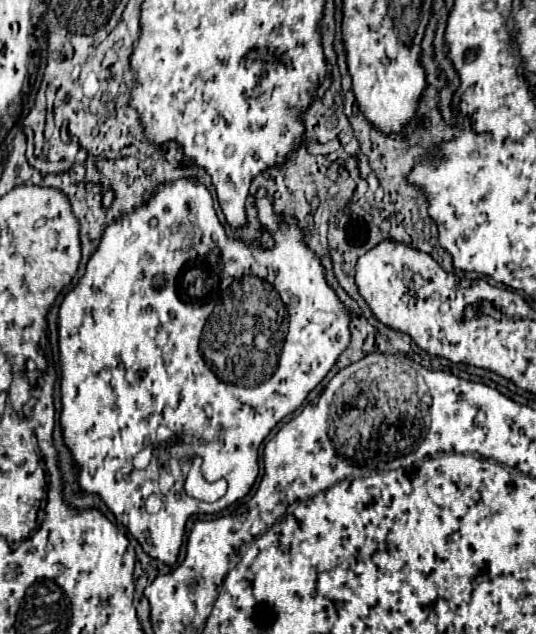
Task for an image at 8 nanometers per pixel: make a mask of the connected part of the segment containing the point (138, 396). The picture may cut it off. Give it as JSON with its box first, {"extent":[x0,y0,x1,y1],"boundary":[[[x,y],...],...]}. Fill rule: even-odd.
{"extent":[59,178,351,566],"boundary":[[[179,178],[179,180],[173,180],[173,182],[163,182],[163,184],[159,184],[159,186],[157,186],[157,188],[155,188],[155,192],[153,192],[153,194],[151,194],[151,196],[149,196],[149,200],[145,200],[145,202],[143,202],[143,204],[141,204],[141,206],[137,206],[137,208],[133,208],[133,210],[129,210],[129,212],[125,212],[125,214],[123,214],[123,216],[121,216],[121,218],[117,218],[117,220],[113,220],[113,222],[111,222],[111,224],[109,224],[109,226],[107,226],[107,228],[105,228],[105,232],[103,232],[103,236],[101,236],[101,240],[99,240],[99,244],[97,244],[97,248],[95,248],[95,252],[93,252],[93,256],[91,256],[91,258],[89,258],[89,262],[87,262],[87,270],[85,270],[85,274],[83,274],[83,278],[81,278],[81,280],[79,280],[79,284],[77,284],[77,286],[75,286],[75,288],[73,288],[73,290],[71,290],[71,292],[69,292],[69,294],[67,294],[67,296],[65,296],[65,298],[63,298],[63,302],[61,302],[61,308],[59,308],[59,362],[61,362],[61,400],[63,400],[63,412],[61,412],[61,430],[63,430],[63,442],[65,442],[65,446],[67,446],[67,448],[69,448],[69,452],[71,452],[71,456],[73,456],[73,462],[75,462],[75,466],[77,466],[77,468],[79,468],[79,474],[77,474],[77,486],[79,486],[79,492],[81,492],[81,494],[97,494],[97,496],[99,496],[99,498],[101,498],[101,500],[103,500],[103,502],[105,502],[105,506],[107,506],[107,508],[109,508],[109,510],[111,510],[111,512],[113,512],[113,514],[115,514],[115,518],[117,518],[117,522],[121,522],[121,524],[123,524],[123,526],[125,526],[125,528],[127,528],[127,530],[129,530],[129,532],[131,532],[131,534],[133,534],[133,538],[135,538],[135,540],[137,540],[137,542],[139,542],[139,544],[141,544],[141,548],[143,548],[143,550],[145,550],[145,552],[147,552],[147,554],[149,554],[149,556],[151,556],[151,558],[155,558],[155,560],[159,560],[159,562],[163,562],[163,564],[167,564],[167,566],[173,566],[173,564],[175,564],[175,562],[177,562],[177,554],[179,554],[179,548],[181,548],[181,538],[183,538],[183,526],[185,526],[185,524],[187,524],[187,520],[189,520],[189,518],[191,518],[191,516],[195,516],[195,514],[200,514],[200,513],[205,513],[205,514],[215,514],[215,513],[218,513],[218,512],[220,512],[220,511],[222,511],[222,510],[223,510],[223,508],[227,508],[227,506],[229,506],[229,504],[233,504],[233,502],[235,502],[235,500],[239,500],[239,498],[243,498],[243,496],[247,496],[247,494],[249,494],[249,490],[251,490],[251,486],[253,486],[253,482],[255,482],[255,478],[257,478],[257,472],[259,472],[259,466],[257,466],[257,452],[259,452],[259,446],[261,446],[261,442],[263,442],[263,440],[265,440],[265,438],[267,438],[267,434],[269,434],[269,432],[271,432],[271,430],[273,430],[273,428],[275,428],[275,424],[277,424],[277,422],[279,422],[279,420],[283,420],[283,418],[285,418],[285,416],[287,416],[287,414],[291,414],[291,412],[293,412],[293,410],[295,410],[295,408],[299,408],[299,406],[301,406],[301,404],[303,404],[303,400],[305,400],[305,398],[307,398],[307,394],[309,394],[309,392],[311,392],[311,390],[313,390],[313,388],[315,388],[315,386],[317,386],[317,384],[319,384],[319,382],[321,382],[321,380],[323,380],[323,378],[325,378],[325,376],[327,376],[327,372],[329,372],[329,371],[330,371],[330,370],[331,370],[331,368],[332,368],[332,367],[333,367],[333,366],[334,366],[334,364],[335,364],[335,363],[336,363],[336,361],[337,361],[337,359],[338,359],[338,358],[339,358],[339,356],[340,356],[340,355],[341,355],[341,353],[342,353],[342,352],[343,352],[343,351],[344,351],[344,350],[345,350],[345,349],[346,349],[346,348],[347,348],[347,347],[348,347],[348,346],[349,346],[349,342],[351,342],[351,330],[349,330],[349,322],[351,322],[351,312],[349,312],[349,310],[347,310],[347,308],[345,308],[345,304],[343,304],[343,302],[341,302],[341,300],[339,300],[339,296],[337,296],[337,294],[335,294],[335,290],[333,290],[333,288],[331,288],[331,286],[329,286],[329,284],[327,284],[327,282],[325,282],[325,270],[323,270],[323,264],[321,264],[321,260],[319,260],[319,258],[317,258],[317,254],[315,254],[315,252],[313,252],[313,250],[311,250],[311,248],[309,248],[309,246],[307,246],[307,242],[305,242],[305,232],[303,232],[303,226],[301,226],[301,224],[299,224],[299,222],[297,222],[297,218],[295,218],[295,216],[289,216],[289,214],[279,214],[279,212],[275,212],[275,208],[273,208],[273,206],[275,206],[275,204],[273,204],[273,198],[269,198],[269,192],[267,192],[267,190],[265,190],[265,188],[259,188],[259,190],[257,190],[257,194],[255,194],[255,208],[257,208],[257,220],[259,220],[259,224],[261,224],[261,230],[263,230],[263,232],[267,232],[267,234],[271,234],[271,236],[275,236],[275,246],[273,246],[273,248],[263,248],[263,246],[261,246],[261,240],[259,240],[259,238],[255,238],[255,240],[251,240],[251,242],[243,242],[243,240],[239,240],[239,238],[229,238],[229,236],[227,236],[227,232],[225,232],[225,228],[223,228],[223,226],[221,226],[221,224],[219,224],[219,218],[217,218],[217,214],[216,214],[216,211],[215,211],[215,208],[213,208],[213,198],[211,198],[211,194],[209,194],[209,190],[207,190],[207,188],[205,188],[205,186],[203,186],[203,184],[201,184],[201,182],[197,182],[197,180],[195,180],[195,178]],[[217,294],[221,294],[221,302],[223,302],[223,306],[225,306],[225,308],[223,308],[223,312],[221,312],[221,322],[225,322],[225,324],[227,324],[227,326],[229,326],[229,328],[227,328],[227,330],[203,330],[203,328],[205,328],[205,324],[206,324],[206,322],[207,322],[207,321],[208,321],[208,319],[209,319],[209,317],[210,317],[210,315],[211,315],[211,314],[212,314],[212,311],[213,311],[213,302],[217,302]],[[281,320],[287,320],[287,336],[285,336],[285,342],[283,342],[283,350],[281,350]],[[157,426],[167,426],[167,428],[171,428],[171,430],[183,430],[183,434],[191,434],[191,436],[195,436],[195,438],[197,438],[197,442],[199,442],[199,450],[197,450],[197,452],[199,452],[199,456],[201,456],[201,458],[203,458],[203,464],[201,464],[201,472],[203,472],[203,478],[205,478],[205,480],[207,480],[207,482],[217,482],[217,480],[221,480],[221,478],[225,478],[225,476],[227,476],[227,478],[225,478],[225,480],[227,480],[227,484],[229,484],[229,488],[227,488],[227,494],[225,494],[225,498],[221,498],[221,500],[217,500],[217,502],[215,502],[215,504],[207,504],[207,502],[202,502],[202,501],[201,501],[201,500],[196,500],[196,499],[195,499],[195,498],[189,498],[189,496],[187,496],[187,494],[185,494],[185,492],[183,492],[183,490],[179,490],[179,488],[173,488],[173,490],[171,490],[171,494],[169,494],[169,496],[167,496],[167,498],[165,498],[165,496],[161,496],[161,492],[159,492],[159,484],[157,484],[157,474],[153,474],[153,464],[151,464],[151,466],[149,466],[149,468],[147,468],[147,470],[135,470],[135,466],[133,466],[133,458],[135,458],[135,456],[137,456],[137,454],[139,454],[139,452],[141,452],[141,450],[143,450],[143,448],[145,448],[145,442],[149,442],[149,440],[151,440],[151,436],[155,436],[155,430],[157,430]],[[149,494],[159,494],[159,496],[161,496],[161,498],[163,498],[163,506],[165,506],[165,508],[161,508],[161,512],[157,512],[157,514],[145,514],[145,500],[147,500],[147,496],[149,496]]]}

